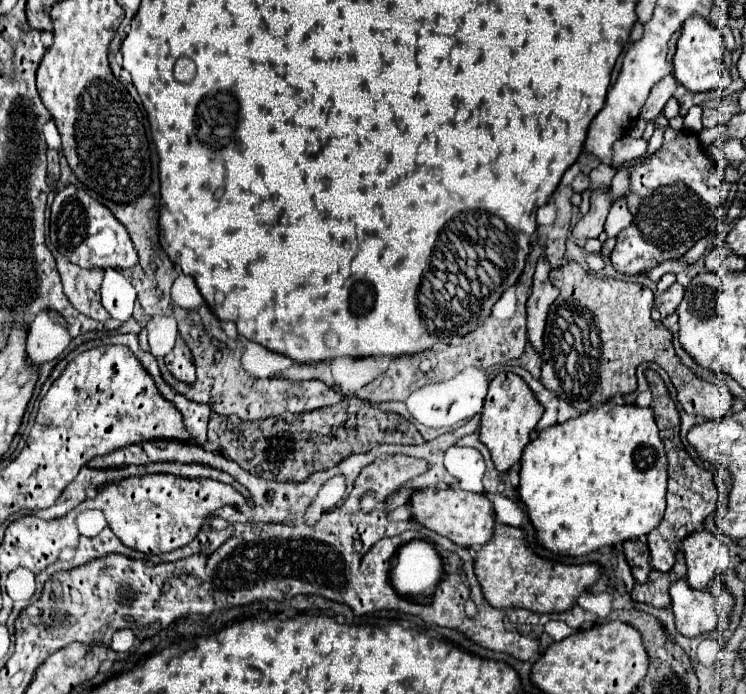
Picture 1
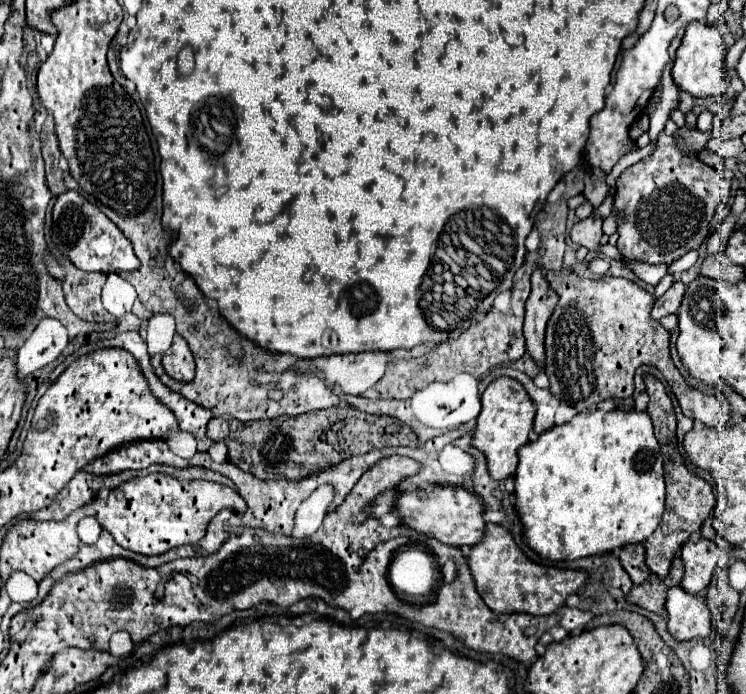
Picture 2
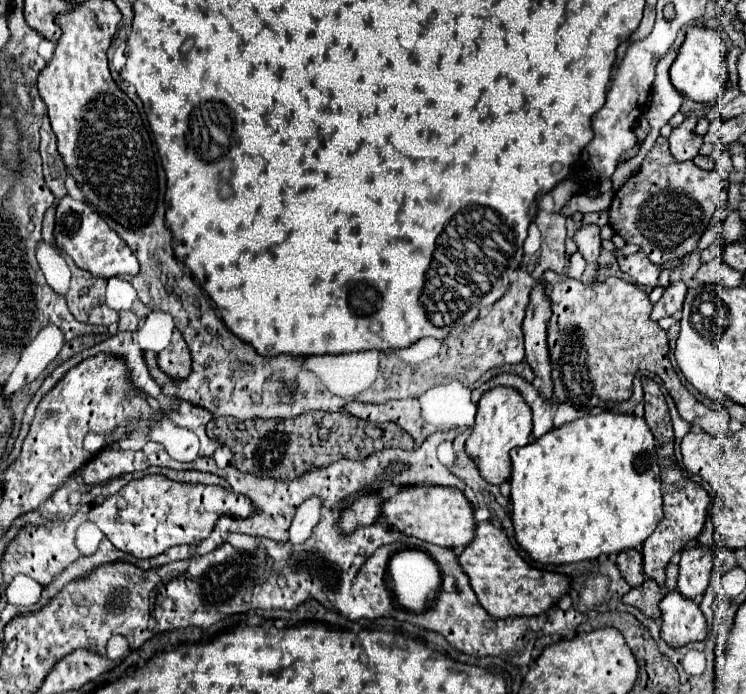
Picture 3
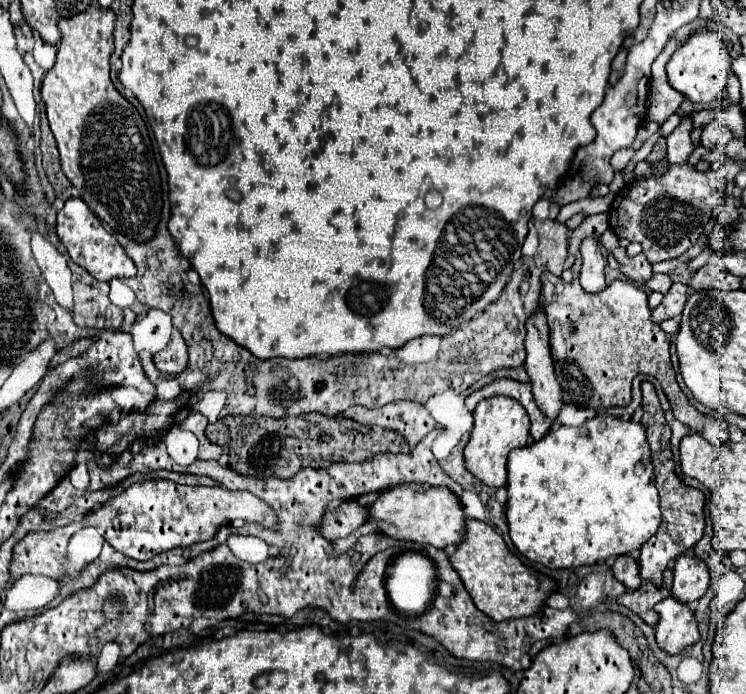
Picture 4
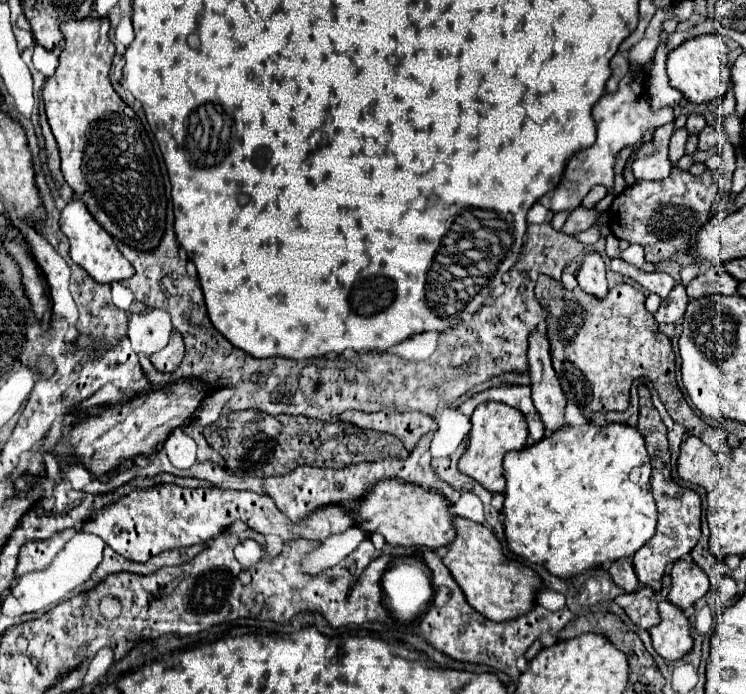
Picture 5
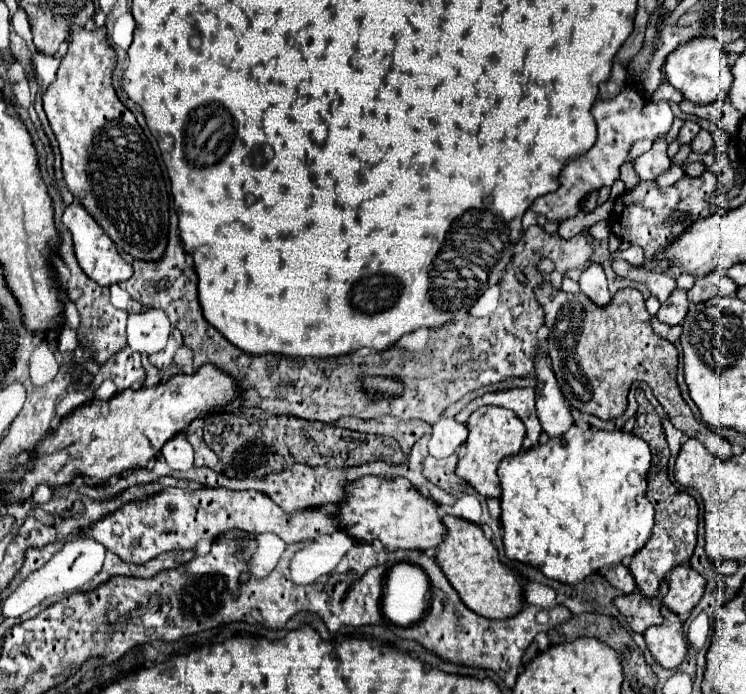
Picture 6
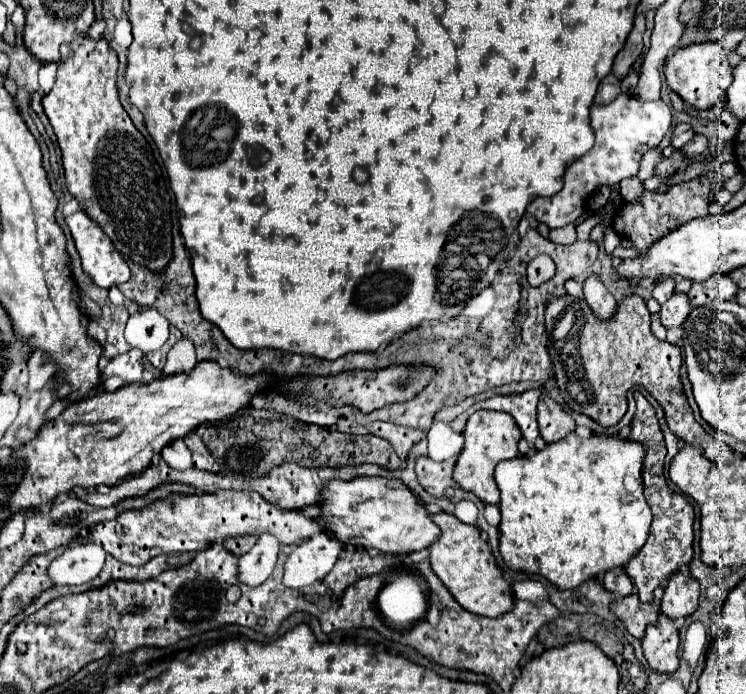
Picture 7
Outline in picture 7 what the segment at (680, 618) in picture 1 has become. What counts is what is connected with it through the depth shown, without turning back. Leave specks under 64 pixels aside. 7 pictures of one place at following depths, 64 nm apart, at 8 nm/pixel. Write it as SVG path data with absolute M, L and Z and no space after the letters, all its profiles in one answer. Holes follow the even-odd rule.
M662 614L656 626L648 626L642 638L642 648L652 670L674 672L680 664L680 632L676 630L672 618Z

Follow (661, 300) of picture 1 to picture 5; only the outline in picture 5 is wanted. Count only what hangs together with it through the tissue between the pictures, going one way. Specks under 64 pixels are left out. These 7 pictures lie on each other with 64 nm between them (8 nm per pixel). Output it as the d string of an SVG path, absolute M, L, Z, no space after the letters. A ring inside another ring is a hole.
M676 284L672 288L672 292L668 294L668 298L662 300L658 312L654 314L656 322L678 322L684 316L688 304L688 296L686 296L686 286Z

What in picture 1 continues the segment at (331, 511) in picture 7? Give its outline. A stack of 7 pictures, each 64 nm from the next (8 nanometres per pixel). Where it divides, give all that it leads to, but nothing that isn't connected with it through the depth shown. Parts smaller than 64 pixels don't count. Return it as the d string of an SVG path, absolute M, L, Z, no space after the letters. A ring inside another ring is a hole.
M444 488L444 490L418 490L412 500L412 512L414 520L424 524L426 528L450 538L454 544L464 546L464 548L482 548L486 542L494 538L494 526L496 526L496 516L494 516L494 504L486 498L486 494L476 494L476 492L466 492L460 488Z

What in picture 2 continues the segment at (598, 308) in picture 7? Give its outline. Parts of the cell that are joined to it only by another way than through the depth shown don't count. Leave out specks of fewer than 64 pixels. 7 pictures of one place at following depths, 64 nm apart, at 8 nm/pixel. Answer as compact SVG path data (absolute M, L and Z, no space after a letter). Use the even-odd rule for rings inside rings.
M590 214L588 218L576 222L570 230L572 242L586 246L588 250L596 250L596 246L600 244L600 236L602 236L602 218L596 214Z

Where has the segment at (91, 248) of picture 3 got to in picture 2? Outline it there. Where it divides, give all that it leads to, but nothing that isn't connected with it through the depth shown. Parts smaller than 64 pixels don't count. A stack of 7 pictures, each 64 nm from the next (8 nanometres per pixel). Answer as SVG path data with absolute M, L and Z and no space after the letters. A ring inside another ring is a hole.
M66 190L56 198L52 212L52 242L54 246L70 258L70 262L88 272L122 272L140 268L140 260L136 258L130 240L120 232L120 228L92 202L88 202L80 192Z

